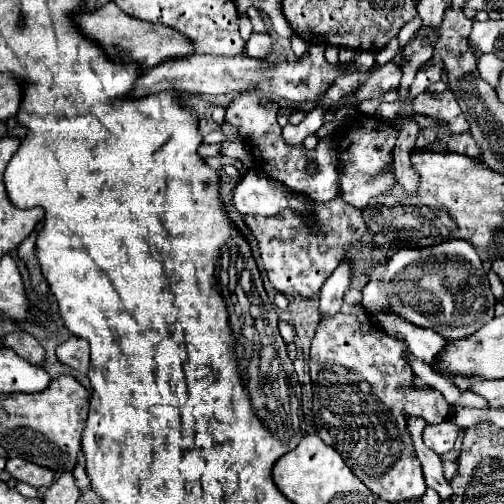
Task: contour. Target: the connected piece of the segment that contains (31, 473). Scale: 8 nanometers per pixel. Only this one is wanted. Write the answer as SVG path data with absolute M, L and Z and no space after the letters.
M21 458L7 460L7 472L9 472L15 480L27 482L27 484L31 484L31 486L35 486L35 488L51 486L53 480L55 480L55 470L37 466L37 464L33 464L33 462L27 462L27 460L21 460Z

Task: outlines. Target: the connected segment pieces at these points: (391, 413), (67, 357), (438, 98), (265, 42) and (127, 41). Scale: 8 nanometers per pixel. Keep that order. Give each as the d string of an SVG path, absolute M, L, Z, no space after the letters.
M343 306L331 320L321 320L311 342L311 380L313 380L313 416L319 438L333 446L361 482L387 502L421 498L427 490L419 460L407 429L407 416L439 424L449 416L450 405L435 388L417 388L413 370L405 360L405 342L387 336L377 322L367 316L363 306Z
M71 336L67 342L63 342L57 348L57 358L61 364L87 374L87 366L89 366L89 342L85 338L75 338Z
M451 90L441 92L441 94L421 94L415 98L415 112L423 112L427 116L437 116L439 120L445 120L451 124L455 132L467 130L467 120L465 114L461 112L455 94Z
M253 34L245 46L247 56L267 56L271 52L271 36L269 34Z
M115 2L105 4L95 12L81 12L77 16L77 24L85 36L95 40L111 60L117 62L137 62L141 68L153 68L165 60L187 58L193 54L193 40L185 34L165 26L165 24L149 24L137 18L131 18Z

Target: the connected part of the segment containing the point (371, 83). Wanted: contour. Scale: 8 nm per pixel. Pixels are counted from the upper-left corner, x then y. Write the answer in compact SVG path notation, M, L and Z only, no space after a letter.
M389 62L383 66L375 66L373 74L359 88L359 92L363 92L365 98L381 98L385 90L397 88L399 82L401 82L401 68L395 62Z

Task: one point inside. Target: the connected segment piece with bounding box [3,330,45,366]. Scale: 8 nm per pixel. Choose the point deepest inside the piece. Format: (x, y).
(24, 344)

